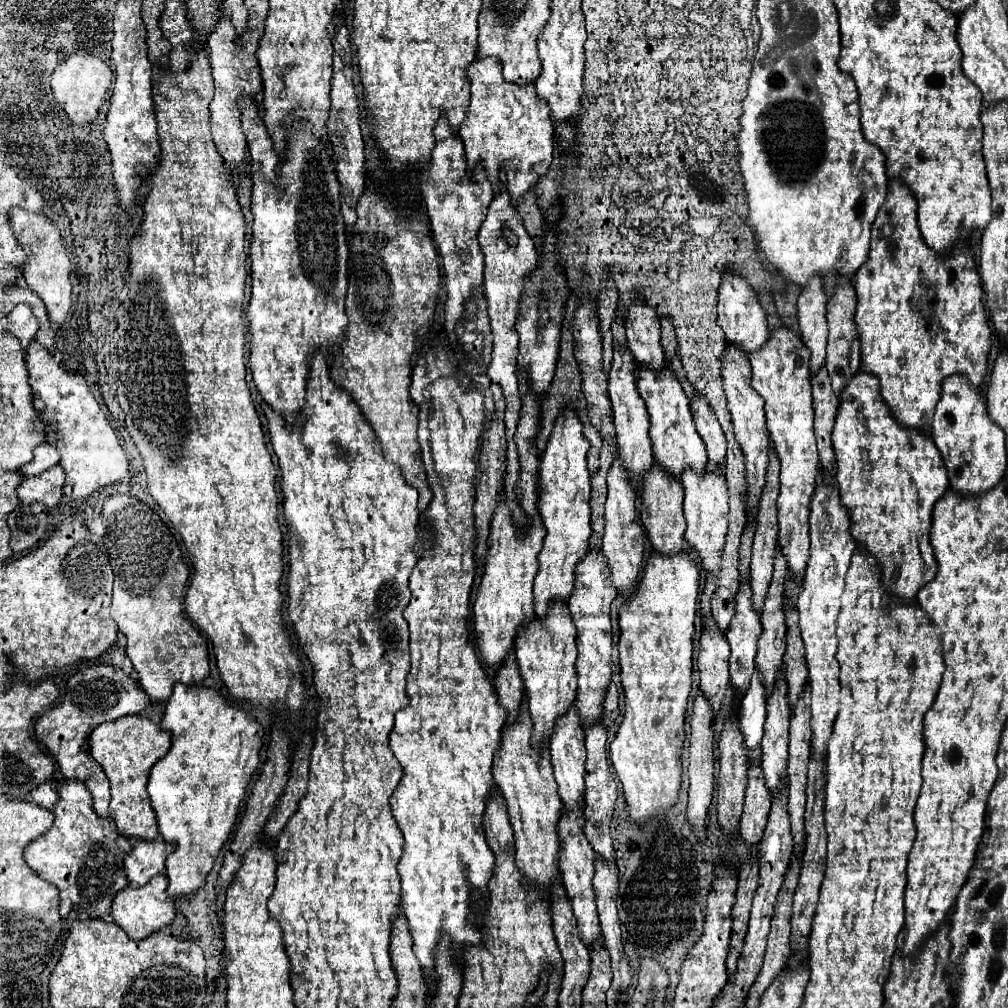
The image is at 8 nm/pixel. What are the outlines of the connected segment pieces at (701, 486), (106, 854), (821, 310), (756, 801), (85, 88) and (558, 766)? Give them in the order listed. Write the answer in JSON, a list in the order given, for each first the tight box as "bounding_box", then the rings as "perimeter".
[{"bounding_box":[680,470,728,576],"perimeter":[[[686,470],[680,478],[684,486],[684,516],[688,522],[686,528],[686,542],[698,552],[700,566],[710,576],[720,576],[720,562],[722,562],[722,550],[728,534],[728,488],[724,476],[718,474],[718,470],[708,470],[706,474],[696,474],[692,470]]]},{"bounding_box":[26,780,132,918],"perimeter":[[[78,780],[60,784],[58,802],[52,814],[52,828],[26,846],[26,864],[38,872],[40,878],[54,884],[60,890],[62,900],[72,900],[74,910],[84,912],[90,918],[108,916],[114,894],[128,886],[124,872],[124,856],[132,848],[128,838],[116,830],[112,820],[96,816],[92,810],[92,796],[84,782]]]},{"bounding_box":[798,278,826,376],"perimeter":[[[812,278],[798,298],[798,318],[800,318],[800,338],[804,346],[812,352],[810,374],[814,376],[826,358],[826,294],[822,290],[822,280]]]},{"bounding_box":[740,768,770,848],"perimeter":[[[762,768],[748,770],[748,788],[744,800],[744,814],[740,818],[740,836],[748,848],[758,846],[762,840],[768,812],[770,812],[770,796],[764,786]]]},{"bounding_box":[50,52,112,124],"perimeter":[[[74,52],[68,54],[52,72],[50,76],[50,88],[56,98],[56,102],[68,112],[68,118],[74,124],[92,124],[98,116],[98,110],[106,98],[106,90],[112,84],[112,68],[94,54]]]},{"bounding_box":[550,706,586,812],"perimeter":[[[574,706],[564,714],[550,738],[550,754],[554,778],[558,782],[558,796],[564,804],[564,812],[576,810],[584,804],[584,772],[586,772],[586,748],[584,748],[584,730],[576,716]]]}]

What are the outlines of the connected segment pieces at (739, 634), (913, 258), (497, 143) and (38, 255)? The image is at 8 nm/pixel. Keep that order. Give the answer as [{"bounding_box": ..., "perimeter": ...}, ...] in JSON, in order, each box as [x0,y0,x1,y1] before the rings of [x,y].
[{"bounding_box":[726,580,762,694],"perimeter":[[[746,580],[740,586],[740,592],[736,594],[736,614],[726,632],[726,640],[732,648],[730,684],[732,684],[734,692],[738,692],[738,694],[744,694],[748,690],[748,684],[750,684],[750,678],[754,672],[758,636],[762,632],[760,618],[752,610],[750,596],[752,596],[752,590]]]},{"bounding_box":[854,180,992,434],"perimeter":[[[890,180],[890,186],[888,186],[888,196],[886,196],[886,202],[882,204],[882,208],[878,210],[878,216],[876,216],[876,222],[872,224],[872,242],[870,242],[870,254],[868,254],[868,260],[860,266],[860,270],[854,274],[854,290],[856,290],[856,316],[854,316],[854,322],[856,322],[856,328],[858,328],[858,336],[860,336],[860,370],[862,372],[868,372],[868,374],[874,374],[878,380],[880,380],[880,392],[882,392],[882,398],[884,402],[888,404],[892,416],[896,418],[898,424],[906,426],[906,428],[914,428],[922,434],[930,434],[932,430],[932,416],[934,416],[934,408],[940,400],[940,394],[942,394],[942,382],[954,374],[962,374],[970,380],[972,386],[980,388],[984,378],[986,378],[986,372],[988,372],[988,352],[990,352],[990,346],[992,346],[992,330],[988,326],[988,318],[986,318],[986,310],[984,310],[984,304],[982,304],[982,286],[980,286],[980,276],[976,272],[976,264],[974,264],[974,258],[972,258],[972,252],[966,244],[960,244],[960,248],[956,248],[952,252],[952,256],[938,256],[934,254],[934,250],[930,250],[922,236],[920,236],[920,230],[918,230],[918,222],[916,222],[916,200],[914,196],[910,194],[910,190],[900,182],[900,180]]]},{"bounding_box":[460,58,554,208],"perimeter":[[[476,58],[470,66],[468,66],[468,78],[472,84],[472,98],[470,98],[470,106],[466,112],[466,120],[460,126],[460,138],[464,142],[464,150],[466,150],[466,160],[468,160],[468,168],[474,172],[476,164],[482,164],[488,180],[492,182],[492,178],[498,178],[498,174],[504,170],[506,172],[506,186],[508,192],[512,196],[514,208],[518,208],[518,204],[524,200],[524,196],[540,182],[542,176],[546,176],[548,166],[552,162],[552,152],[554,152],[554,128],[550,122],[550,112],[548,106],[544,104],[544,100],[538,100],[534,84],[520,88],[516,84],[510,84],[504,80],[502,76],[502,66],[496,58]]]},{"bounding_box":[10,208,72,324],"perimeter":[[[12,208],[10,224],[12,224],[14,236],[18,238],[18,242],[22,244],[22,248],[26,252],[26,264],[24,264],[22,272],[24,272],[28,286],[46,304],[50,320],[56,324],[62,324],[70,310],[72,284],[70,284],[70,258],[66,254],[66,248],[64,248],[64,242],[62,242],[62,236],[60,236],[56,224],[48,216],[34,214],[24,208]]]}]

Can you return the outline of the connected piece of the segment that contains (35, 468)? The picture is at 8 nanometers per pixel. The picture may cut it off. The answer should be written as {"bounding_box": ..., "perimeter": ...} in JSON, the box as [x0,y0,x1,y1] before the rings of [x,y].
{"bounding_box":[18,442,60,478],"perimeter":[[[44,442],[40,444],[36,450],[34,450],[34,462],[30,464],[24,464],[18,472],[24,476],[24,478],[32,478],[36,474],[42,474],[44,470],[48,470],[50,466],[56,466],[60,462],[60,454],[54,452],[54,448]]]}

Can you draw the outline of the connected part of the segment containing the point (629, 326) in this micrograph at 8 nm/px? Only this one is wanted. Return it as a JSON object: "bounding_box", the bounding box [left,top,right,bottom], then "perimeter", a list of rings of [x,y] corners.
{"bounding_box":[626,302,666,372],"perimeter":[[[636,302],[630,306],[630,314],[626,318],[626,336],[628,336],[628,350],[632,352],[634,360],[654,372],[664,370],[666,358],[660,346],[660,326],[658,316],[652,308]]]}

